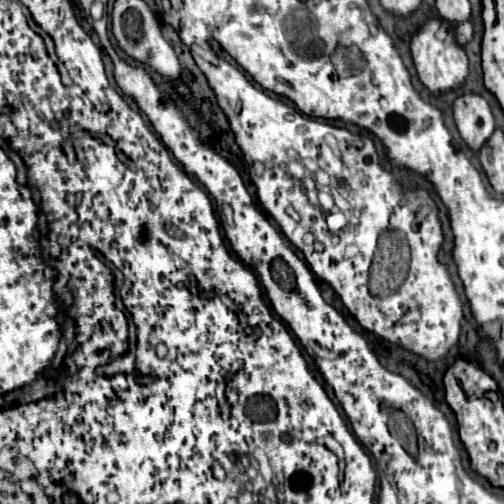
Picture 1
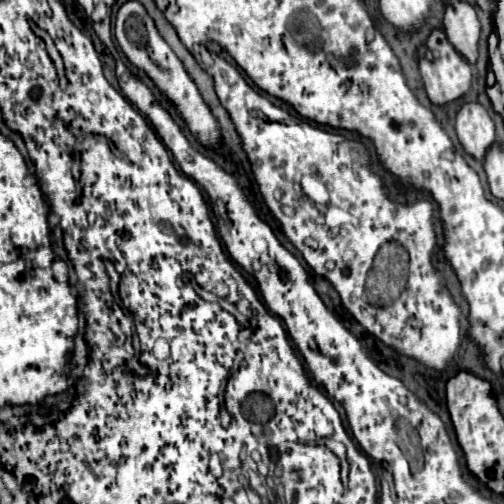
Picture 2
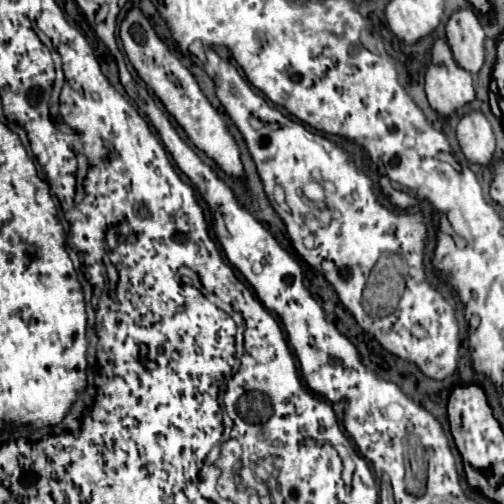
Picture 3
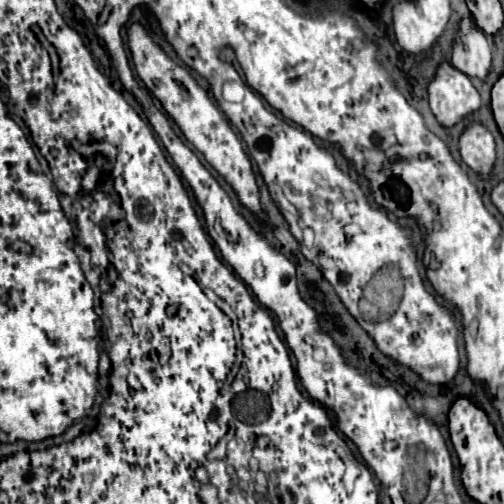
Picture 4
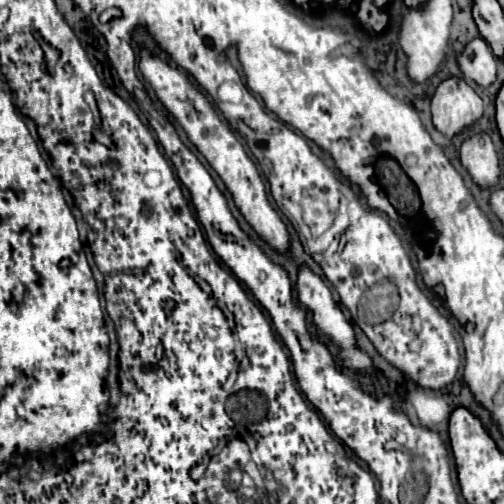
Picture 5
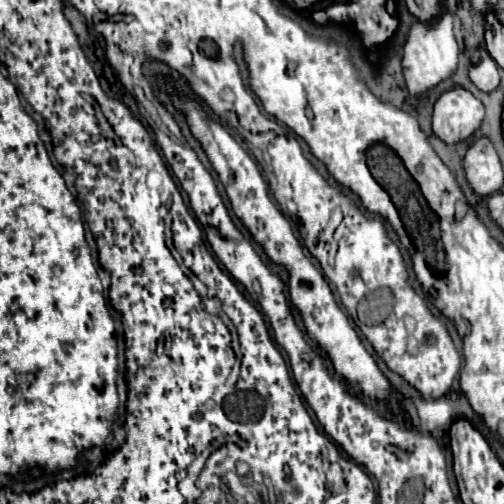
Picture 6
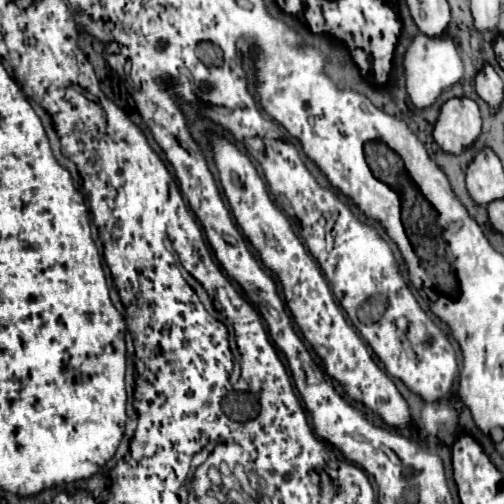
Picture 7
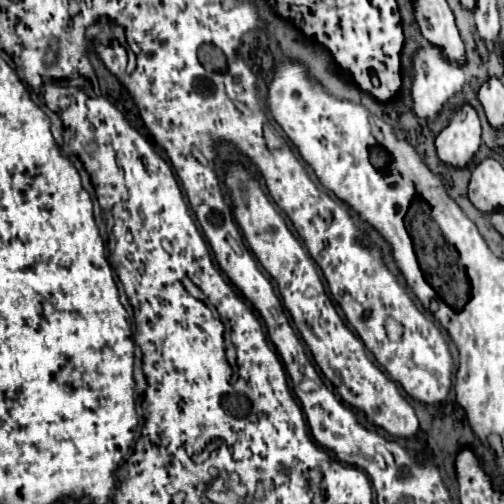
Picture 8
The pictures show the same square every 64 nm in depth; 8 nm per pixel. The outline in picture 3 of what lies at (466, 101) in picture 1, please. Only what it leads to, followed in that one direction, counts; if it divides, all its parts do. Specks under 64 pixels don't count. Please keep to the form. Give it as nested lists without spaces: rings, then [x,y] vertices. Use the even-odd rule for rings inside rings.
[[[480,112],[466,114],[460,120],[456,134],[458,134],[458,144],[470,164],[480,164],[480,166],[492,164],[496,148],[494,132],[488,120]]]

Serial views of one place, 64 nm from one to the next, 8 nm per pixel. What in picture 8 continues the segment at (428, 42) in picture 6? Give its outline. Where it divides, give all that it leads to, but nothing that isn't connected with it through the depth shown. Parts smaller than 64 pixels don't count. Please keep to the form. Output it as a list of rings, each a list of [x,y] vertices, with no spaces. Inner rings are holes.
[[[426,46],[422,50],[418,50],[414,54],[414,68],[416,68],[416,76],[414,76],[414,86],[412,86],[412,100],[414,100],[414,112],[418,118],[424,120],[434,120],[444,104],[456,96],[458,92],[462,92],[464,88],[464,70],[456,68],[456,64],[448,64],[448,60],[444,60],[440,56],[440,52],[436,52],[436,48]]]

